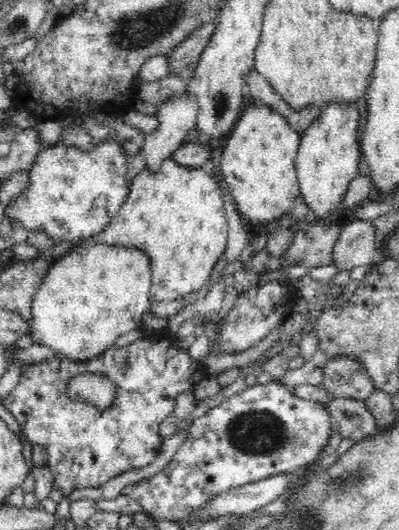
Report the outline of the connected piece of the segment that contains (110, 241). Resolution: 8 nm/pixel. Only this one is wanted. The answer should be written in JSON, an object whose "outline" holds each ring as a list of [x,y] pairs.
{"outline":[[[173,158],[164,159],[158,173],[144,167],[140,175],[132,181],[126,202],[118,211],[118,215],[96,235],[81,239],[73,247],[72,252],[94,246],[107,244],[110,246],[136,247],[144,251],[149,258],[152,270],[152,301],[172,301],[198,291],[210,277],[212,268],[220,257],[224,256],[228,247],[229,219],[225,212],[221,185],[215,177],[209,175],[207,168],[188,168],[177,163]]]}

